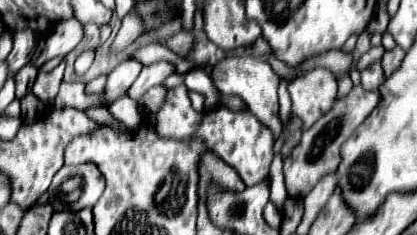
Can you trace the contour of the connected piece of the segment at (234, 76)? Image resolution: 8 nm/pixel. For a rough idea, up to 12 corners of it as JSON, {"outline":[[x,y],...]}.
{"outline":[[225,58],[211,80],[221,94],[243,98],[273,130],[281,78],[267,62]]}

